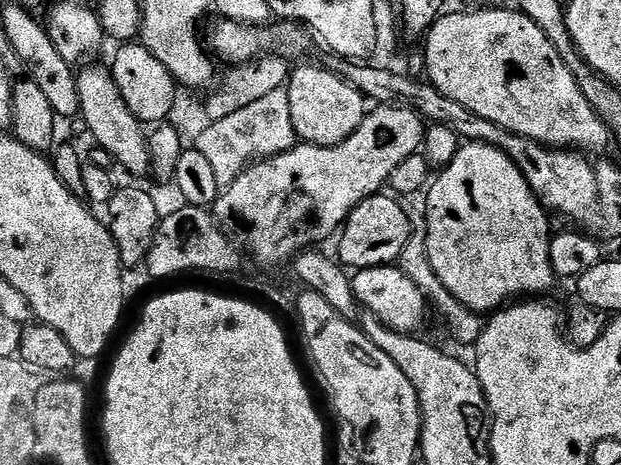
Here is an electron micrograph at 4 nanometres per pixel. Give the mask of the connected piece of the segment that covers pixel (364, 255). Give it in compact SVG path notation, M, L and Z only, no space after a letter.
M379 192L371 198L365 198L350 213L346 225L336 238L336 243L338 242L336 258L343 267L357 272L377 266L388 266L399 261L409 244L411 226L407 207L405 205L402 207L397 201L401 202L389 193Z

